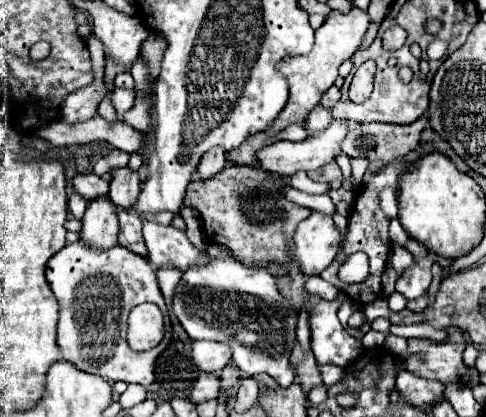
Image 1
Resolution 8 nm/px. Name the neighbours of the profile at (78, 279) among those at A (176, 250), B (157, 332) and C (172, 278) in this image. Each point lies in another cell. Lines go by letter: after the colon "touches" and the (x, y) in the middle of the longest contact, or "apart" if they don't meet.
A: touches (152, 264)
B: touches (127, 327)
C: touches (159, 288)

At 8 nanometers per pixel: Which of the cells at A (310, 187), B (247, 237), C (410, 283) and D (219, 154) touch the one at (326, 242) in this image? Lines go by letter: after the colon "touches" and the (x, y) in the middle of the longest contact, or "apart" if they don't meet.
A: apart
B: touches (293, 246)
C: apart
D: apart

